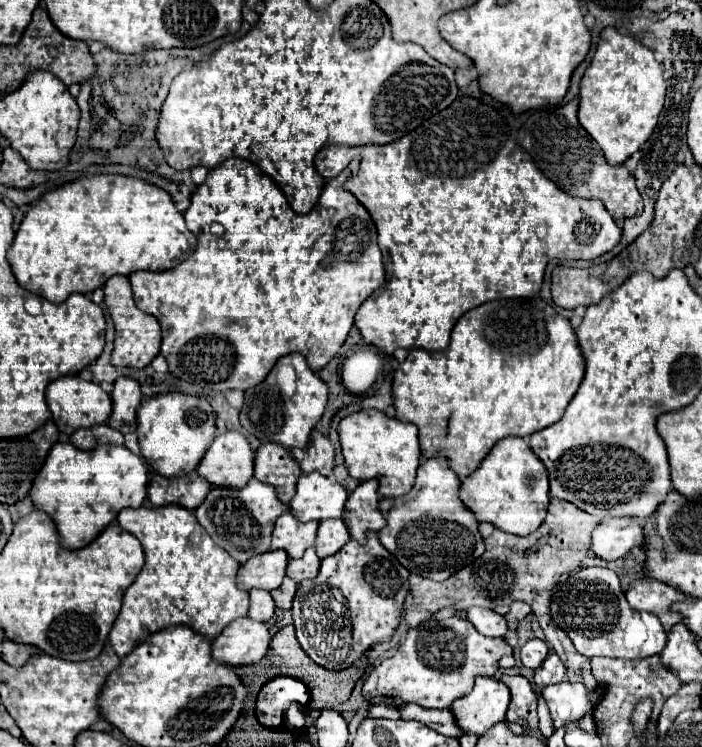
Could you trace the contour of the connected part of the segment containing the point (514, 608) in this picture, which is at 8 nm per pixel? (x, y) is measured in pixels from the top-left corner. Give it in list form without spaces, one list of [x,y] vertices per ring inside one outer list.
[[[513,602],[509,612],[505,614],[505,620],[507,622],[511,622],[511,620],[523,620],[529,612],[531,612],[531,608],[525,602]]]

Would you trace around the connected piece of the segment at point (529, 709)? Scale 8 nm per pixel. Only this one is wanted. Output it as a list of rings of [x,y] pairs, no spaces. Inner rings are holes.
[[[503,674],[501,682],[511,690],[511,704],[507,710],[507,720],[521,724],[523,728],[537,728],[537,696],[531,682],[525,676]]]

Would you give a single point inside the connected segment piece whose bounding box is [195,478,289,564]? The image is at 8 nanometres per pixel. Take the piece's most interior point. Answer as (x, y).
(240, 520)

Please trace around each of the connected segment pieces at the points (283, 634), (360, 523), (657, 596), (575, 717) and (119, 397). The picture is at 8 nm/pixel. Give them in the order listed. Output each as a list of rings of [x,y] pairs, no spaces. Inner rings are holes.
[[[293,624],[281,628],[273,638],[271,638],[271,646],[273,648],[273,656],[277,656],[277,668],[281,668],[281,676],[291,676],[301,680],[311,694],[311,706],[313,708],[333,708],[337,704],[343,704],[349,700],[351,690],[355,686],[355,682],[363,676],[363,670],[359,670],[357,666],[349,666],[347,670],[325,670],[319,664],[313,664],[313,660],[309,660],[309,656],[305,656],[305,650],[297,644],[295,638],[295,628]]]
[[[365,480],[361,482],[345,504],[343,520],[349,528],[349,534],[359,544],[365,544],[367,530],[381,530],[385,526],[385,518],[379,510],[379,494],[377,494],[379,482],[377,480]]]
[[[643,576],[629,586],[625,596],[635,610],[645,610],[655,614],[667,632],[671,632],[671,628],[677,622],[681,622],[681,616],[677,612],[669,612],[669,604],[685,598],[685,594],[679,588]]]
[[[559,682],[547,686],[541,694],[549,706],[549,714],[555,730],[575,726],[585,714],[593,710],[593,702],[591,702],[593,692],[585,684]]]
[[[129,376],[117,378],[111,398],[113,398],[113,414],[107,420],[107,424],[123,434],[135,432],[135,410],[143,400],[139,382]]]

